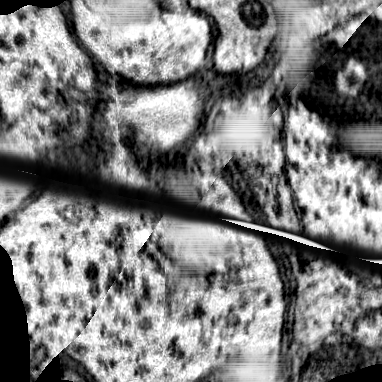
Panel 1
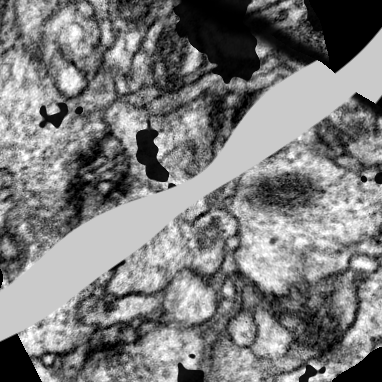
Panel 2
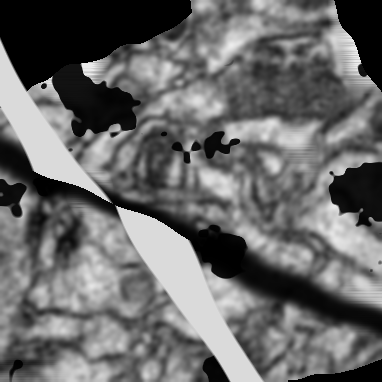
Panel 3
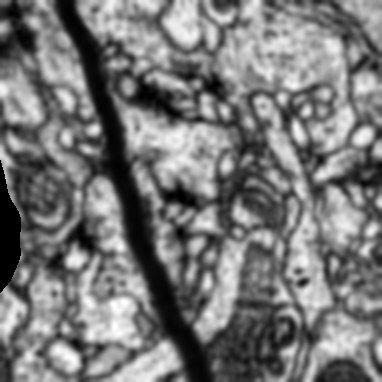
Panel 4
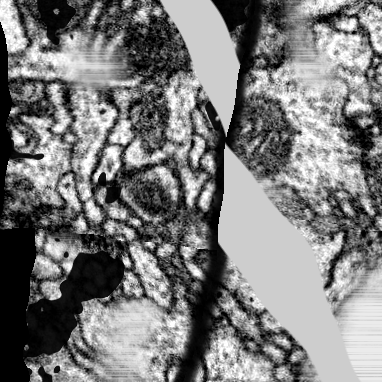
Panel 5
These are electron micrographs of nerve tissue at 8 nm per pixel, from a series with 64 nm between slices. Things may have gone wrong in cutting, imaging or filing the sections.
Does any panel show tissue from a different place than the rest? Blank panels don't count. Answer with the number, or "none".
1

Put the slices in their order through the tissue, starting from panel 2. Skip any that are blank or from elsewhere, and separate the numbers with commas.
2, 3, 4, 5

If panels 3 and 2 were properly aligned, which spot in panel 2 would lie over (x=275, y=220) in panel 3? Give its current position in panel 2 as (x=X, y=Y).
(x=349, y=156)

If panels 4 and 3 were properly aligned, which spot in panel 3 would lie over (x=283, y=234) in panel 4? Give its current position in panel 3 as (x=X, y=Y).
(x=179, y=130)

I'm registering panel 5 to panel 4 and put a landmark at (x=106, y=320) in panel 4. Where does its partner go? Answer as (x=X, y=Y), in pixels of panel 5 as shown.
(x=339, y=57)

